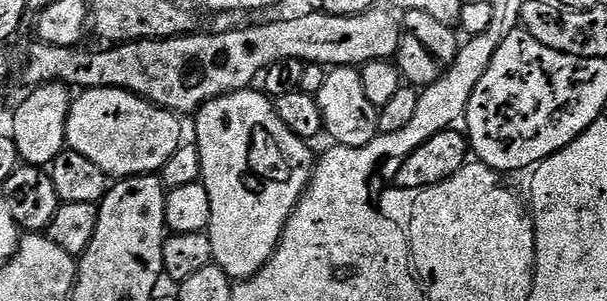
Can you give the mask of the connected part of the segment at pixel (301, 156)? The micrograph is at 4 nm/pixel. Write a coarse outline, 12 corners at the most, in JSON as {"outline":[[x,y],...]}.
{"outline":[[255,87],[193,120],[211,260],[252,277],[315,172]]}

